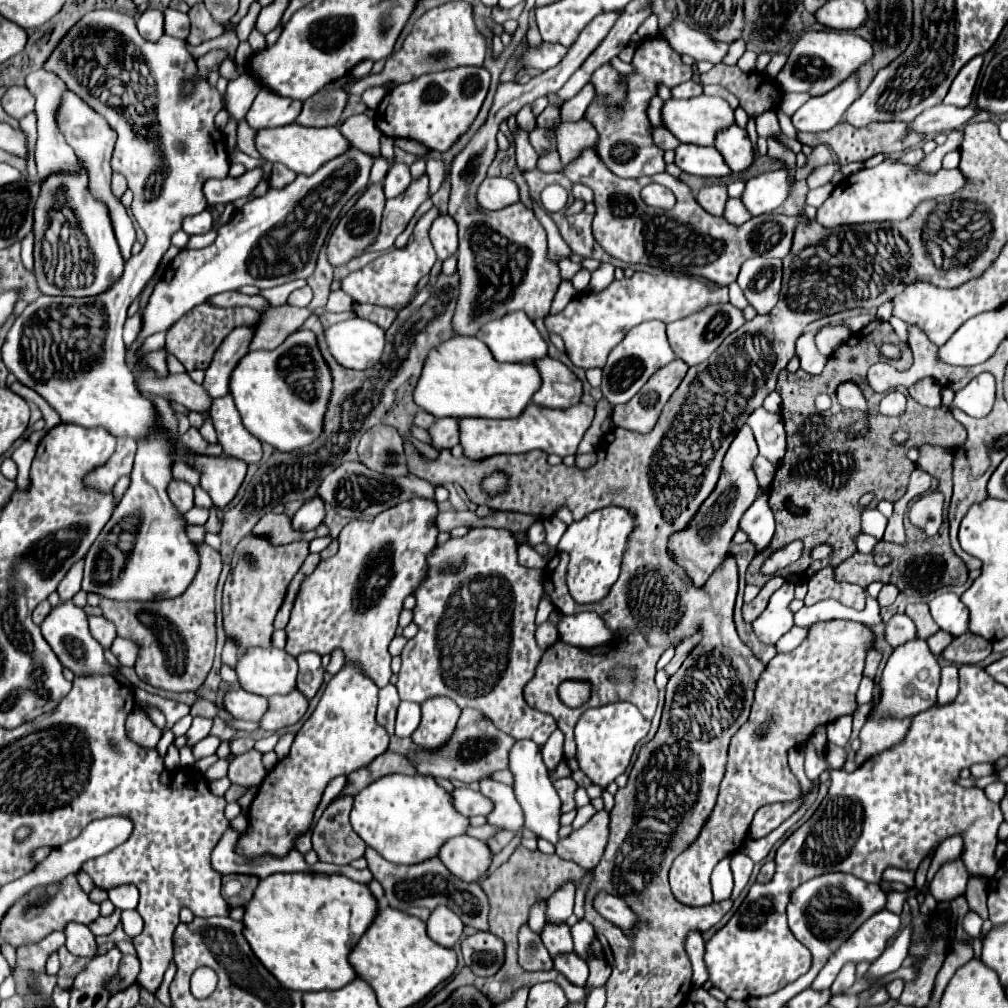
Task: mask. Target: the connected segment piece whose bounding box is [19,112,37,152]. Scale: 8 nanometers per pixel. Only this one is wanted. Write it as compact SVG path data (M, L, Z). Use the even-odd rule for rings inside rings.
M29 112L27 116L23 116L23 118L19 120L19 126L21 126L21 130L27 134L27 140L29 140L31 152L33 152L35 140L37 140L37 118L35 118L35 112Z

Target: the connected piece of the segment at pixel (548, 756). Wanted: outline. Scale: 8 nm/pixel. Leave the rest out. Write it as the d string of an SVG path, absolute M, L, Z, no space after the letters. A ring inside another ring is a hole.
M557 732L551 734L551 738L543 746L543 762L553 772L561 760L563 760L563 732Z

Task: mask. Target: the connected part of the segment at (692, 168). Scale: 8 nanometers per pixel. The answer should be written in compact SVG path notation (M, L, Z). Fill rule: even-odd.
M679 144L675 148L675 164L695 176L729 176L731 170L713 146Z

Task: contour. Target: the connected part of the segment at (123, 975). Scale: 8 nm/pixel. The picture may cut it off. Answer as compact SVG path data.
M125 954L121 958L121 966L119 966L119 986L121 986L121 990L129 988L137 980L137 974L139 974L139 958Z

